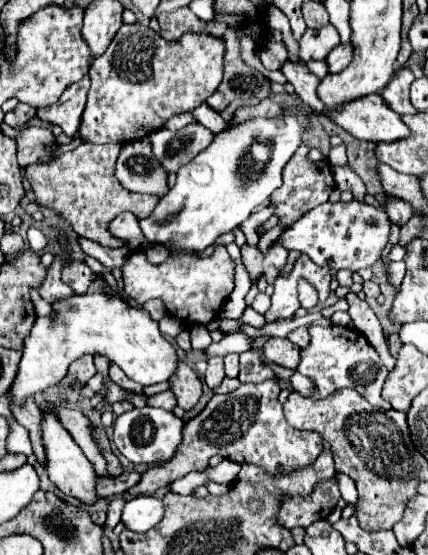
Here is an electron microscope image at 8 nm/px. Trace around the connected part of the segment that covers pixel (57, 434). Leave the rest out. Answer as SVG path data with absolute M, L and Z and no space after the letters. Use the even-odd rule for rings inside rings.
M46 410L44 412L44 422L42 422L42 436L44 436L44 446L46 446L46 472L50 476L50 480L58 486L60 492L64 492L66 496L74 496L80 502L92 506L98 500L96 494L96 482L98 482L98 474L94 474L94 466L88 462L88 458L82 454L80 446L70 438L68 430L62 430L62 426L58 424L58 418L54 416L54 412Z

